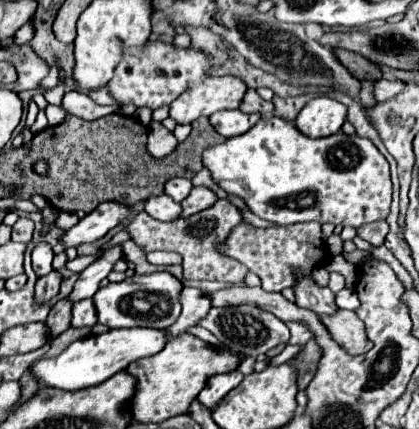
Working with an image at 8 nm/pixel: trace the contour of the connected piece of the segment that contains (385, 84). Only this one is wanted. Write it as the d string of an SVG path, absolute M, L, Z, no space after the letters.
M379 80L375 82L375 88L373 88L373 96L375 96L375 102L385 102L393 96L397 96L401 90L403 90L403 82L397 80L397 82L391 82L391 80Z

